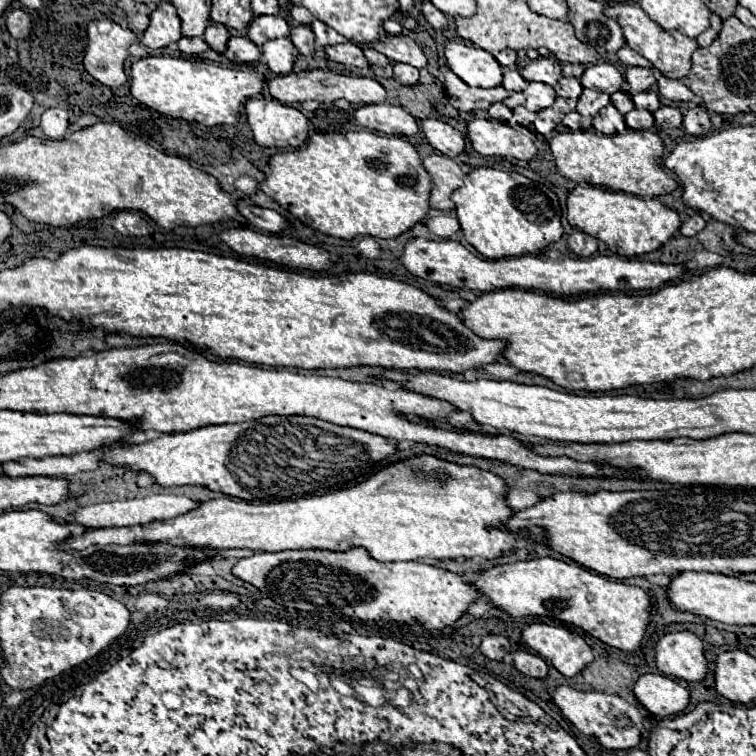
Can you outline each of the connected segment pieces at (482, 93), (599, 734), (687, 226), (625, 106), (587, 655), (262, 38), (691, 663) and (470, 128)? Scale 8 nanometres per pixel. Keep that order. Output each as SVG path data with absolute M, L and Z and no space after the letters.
M441 65L441 73L445 77L443 85L445 85L445 93L449 97L449 103L459 111L489 109L489 105L509 97L509 91L503 85L493 87L493 89L477 89L477 87L469 87L445 65Z
M557 687L553 691L553 701L561 709L561 713L585 735L591 739L599 739L605 749L631 749L641 741L643 717L637 707L623 701L619 695L607 695L597 691L577 691L571 687Z
M693 215L693 217L689 217L689 219L683 221L679 233L685 235L685 237L695 237L699 231L705 229L705 225L707 225L707 221L701 215Z
M617 91L611 95L611 103L622 114L627 114L627 111L631 111L635 108L634 103L629 93L623 93L623 91Z
M527 625L521 631L521 643L535 655L541 655L565 677L577 675L589 661L593 661L593 649L585 639L563 625Z
M259 15L249 25L249 39L261 47L263 43L279 37L289 37L289 25L281 15Z
M691 631L667 633L655 643L655 665L663 675L701 681L707 673L703 645Z
M473 119L467 123L467 137L473 149L481 155L515 157L529 161L537 153L537 147L529 135L525 135L523 141L523 133L493 119Z

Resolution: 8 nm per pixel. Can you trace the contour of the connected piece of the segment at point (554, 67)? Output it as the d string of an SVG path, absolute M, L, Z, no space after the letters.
M539 57L521 69L521 75L527 81L541 81L547 85L555 85L561 77L561 63L555 57Z

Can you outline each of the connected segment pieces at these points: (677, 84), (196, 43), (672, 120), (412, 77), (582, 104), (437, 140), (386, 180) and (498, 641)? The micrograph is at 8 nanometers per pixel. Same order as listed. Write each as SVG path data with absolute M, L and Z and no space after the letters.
M659 77L657 85L659 85L659 93L669 101L691 101L693 99L693 91L679 79Z
M181 37L177 41L177 45L179 45L179 51L185 55L199 55L205 49L209 49L209 45L203 41L203 37Z
M659 107L655 113L655 125L661 127L661 129L675 129L675 127L681 127L683 123L683 115L677 107Z
M395 63L393 71L395 71L393 79L401 85L415 85L419 81L419 69L415 69L407 63Z
M583 89L579 103L577 103L577 111L581 115L597 115L599 109L603 109L609 103L609 95L601 93L601 91L593 91L593 89Z
M425 119L421 125L427 141L431 147L435 147L437 151L441 151L447 157L457 157L459 153L463 153L465 141L461 137L461 133L451 127L449 123L441 121L441 119Z
M371 131L353 133L317 133L299 151L281 151L269 159L271 173L261 183L265 195L285 207L293 217L305 225L333 237L353 239L371 235L379 239L393 239L413 225L421 223L427 215L429 195L433 189L431 175L421 165L415 147L403 137L385 137Z
M487 635L481 641L481 653L491 661L503 661L503 657L509 653L509 641L501 635Z

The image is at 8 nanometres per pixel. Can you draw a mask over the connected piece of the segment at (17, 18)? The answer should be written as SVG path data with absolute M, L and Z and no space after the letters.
M13 9L7 13L7 29L15 39L27 39L31 31L31 19L25 11Z

